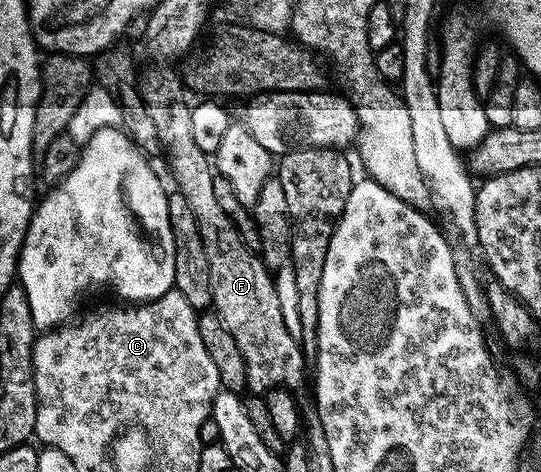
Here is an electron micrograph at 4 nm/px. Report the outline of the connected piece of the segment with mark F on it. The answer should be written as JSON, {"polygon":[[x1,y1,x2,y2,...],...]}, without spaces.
{"polygon":[[158,65,155,71,150,71,146,75,146,80,141,80,140,94,142,97,142,103,146,106,146,112,148,117,152,117,152,125,156,127,156,137,160,144,161,150,166,151,166,163,170,166,170,175,174,178,173,186,184,197,184,201,188,201,188,209,192,209,192,217,196,217,196,229,200,229,200,241,204,241,204,253,208,257,208,277,210,278,210,301,212,304,213,314,218,316,218,319,224,325,224,329,228,329,228,333,232,333,233,340,236,341,237,348,240,349,240,357,244,357,244,365,246,366,246,387,254,393,265,393,272,391,276,387,284,387,291,393,298,393,298,390,302,387,302,382,307,382,308,379,308,361,302,353,299,340,292,333,288,333,288,325,284,325,284,316,280,309,280,297,276,297,276,285,274,284,274,275,271,268,267,267,262,262,261,254,256,253,255,248,249,247,245,241,240,237,240,233,232,225,232,221,228,217,228,213,224,213,224,209,220,209,220,205,216,201,215,195,212,193,212,181,214,180,216,171,212,166,212,159,207,152,202,151,196,141,192,138,192,117,190,116,191,104,186,103,186,91,187,88,183,85,183,82,177,79,172,72,169,71,169,66]]}

